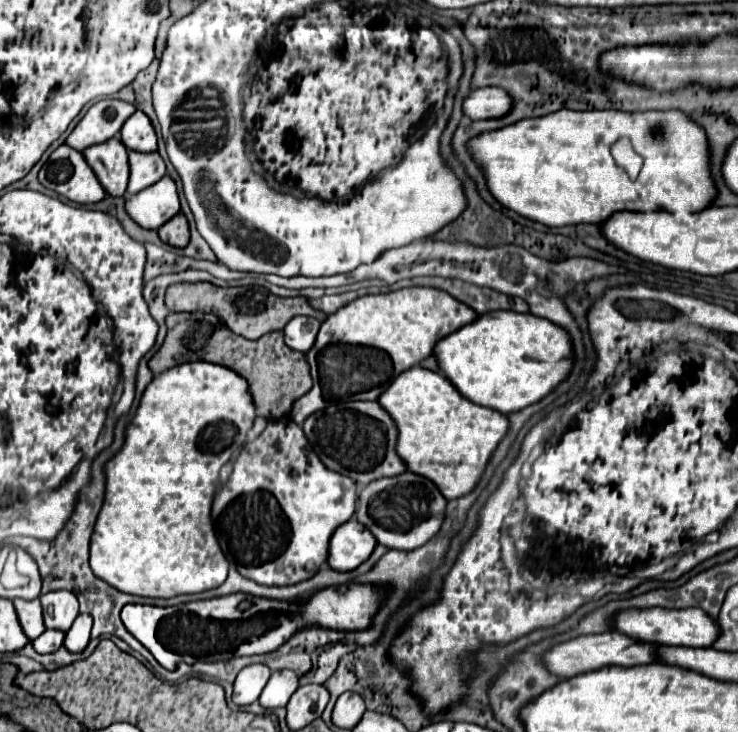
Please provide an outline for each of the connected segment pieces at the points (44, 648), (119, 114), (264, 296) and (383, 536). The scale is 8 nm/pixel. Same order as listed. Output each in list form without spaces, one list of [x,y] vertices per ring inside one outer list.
[[[48,629],[48,631],[44,631],[38,639],[34,639],[34,649],[38,651],[38,653],[54,653],[54,651],[58,651],[60,647],[62,647],[62,641],[64,641],[64,633],[62,631],[52,631],[52,629]]]
[[[102,99],[86,111],[86,115],[68,135],[66,145],[76,151],[84,151],[90,145],[108,141],[110,137],[118,135],[120,127],[134,111],[136,107],[132,103],[120,99]]]
[[[176,283],[170,285],[166,291],[166,307],[170,311],[204,311],[218,315],[234,333],[246,337],[246,339],[258,339],[264,333],[280,331],[286,327],[286,323],[298,315],[316,317],[318,321],[324,321],[326,315],[310,307],[310,301],[306,297],[292,297],[284,299],[278,295],[272,295],[266,287],[250,285],[250,287],[216,287],[212,283]]]
[[[404,471],[396,477],[376,479],[368,487],[360,491],[356,505],[356,519],[374,533],[376,541],[386,545],[388,549],[404,549],[412,551],[428,543],[442,527],[446,513],[446,497],[430,483],[422,479],[422,475],[414,475],[412,471]]]

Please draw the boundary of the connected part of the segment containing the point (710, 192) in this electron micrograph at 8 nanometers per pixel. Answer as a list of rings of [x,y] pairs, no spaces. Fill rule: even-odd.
[[[554,111],[554,115],[544,115],[542,119],[522,119],[518,123],[506,125],[502,129],[494,129],[494,131],[484,131],[478,133],[476,137],[472,137],[466,143],[466,149],[472,157],[472,161],[482,169],[488,191],[492,193],[492,197],[502,203],[506,209],[512,209],[514,213],[538,221],[542,225],[548,227],[562,227],[562,225],[578,225],[578,223],[602,223],[604,219],[608,219],[614,211],[700,211],[706,209],[710,205],[710,201],[716,195],[714,183],[710,179],[710,171],[708,171],[708,139],[706,133],[700,125],[696,125],[690,117],[686,117],[682,111],[644,111],[644,113],[624,113],[624,111]],[[620,137],[632,137],[632,147],[638,155],[644,157],[644,165],[642,171],[638,175],[636,181],[630,181],[628,175],[614,163],[614,159],[610,157],[610,147],[620,139]]]

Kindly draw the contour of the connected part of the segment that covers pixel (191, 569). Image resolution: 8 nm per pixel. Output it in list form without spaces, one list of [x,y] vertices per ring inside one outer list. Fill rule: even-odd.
[[[194,361],[194,363],[182,363],[166,373],[160,373],[158,377],[152,379],[152,383],[146,387],[136,417],[126,429],[126,443],[120,449],[116,457],[112,457],[106,463],[106,497],[94,527],[94,535],[90,541],[90,567],[94,575],[104,579],[108,585],[116,587],[118,591],[130,593],[130,595],[142,595],[142,597],[176,597],[182,593],[200,593],[214,589],[224,583],[228,575],[228,561],[222,555],[222,549],[218,547],[218,539],[214,535],[214,527],[210,523],[210,503],[216,493],[216,481],[220,477],[220,467],[232,457],[242,451],[242,447],[248,443],[248,431],[252,429],[256,419],[256,407],[248,389],[248,383],[244,377],[240,377],[236,371],[228,367],[220,367],[208,361]]]

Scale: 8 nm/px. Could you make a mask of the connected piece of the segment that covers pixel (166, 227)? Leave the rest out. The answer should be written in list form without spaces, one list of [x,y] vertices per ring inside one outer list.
[[[178,213],[174,219],[170,219],[168,223],[164,223],[158,229],[158,235],[168,245],[186,247],[188,241],[190,241],[190,231],[188,231],[188,221],[186,221],[184,213]]]

